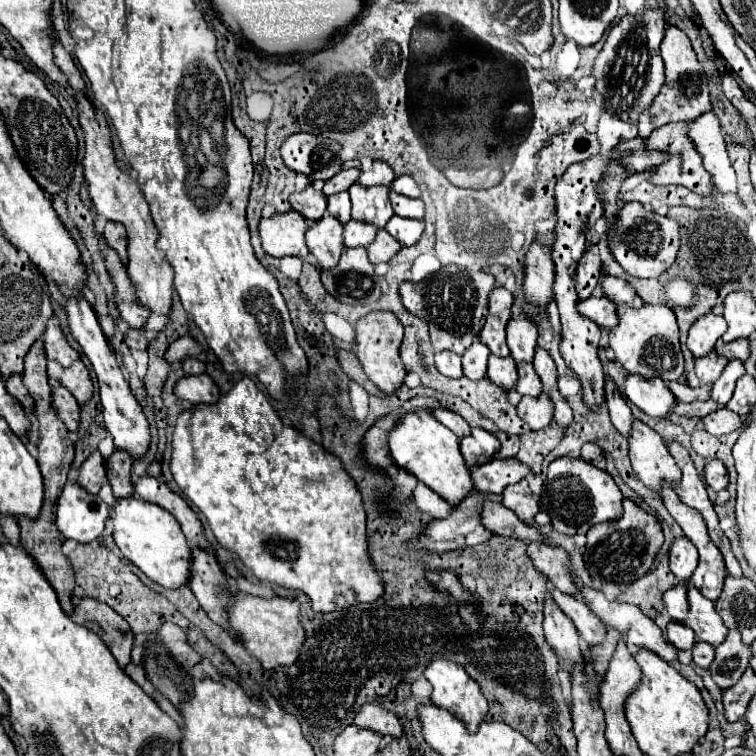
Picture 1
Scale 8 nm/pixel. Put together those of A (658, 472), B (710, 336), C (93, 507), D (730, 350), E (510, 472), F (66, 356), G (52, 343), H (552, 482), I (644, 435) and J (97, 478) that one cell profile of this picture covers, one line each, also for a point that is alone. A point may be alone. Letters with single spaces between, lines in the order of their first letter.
A I
B
C
D
E
F G
H
J

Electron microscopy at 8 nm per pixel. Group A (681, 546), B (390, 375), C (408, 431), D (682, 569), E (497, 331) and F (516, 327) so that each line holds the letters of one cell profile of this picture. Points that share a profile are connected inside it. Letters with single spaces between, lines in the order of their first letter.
A D
B
C
E
F

